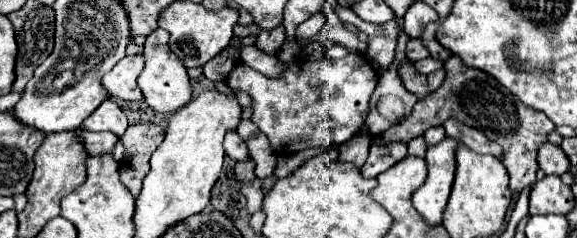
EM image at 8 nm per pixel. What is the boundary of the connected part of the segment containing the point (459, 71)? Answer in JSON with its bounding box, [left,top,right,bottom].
[383,55,555,193]

